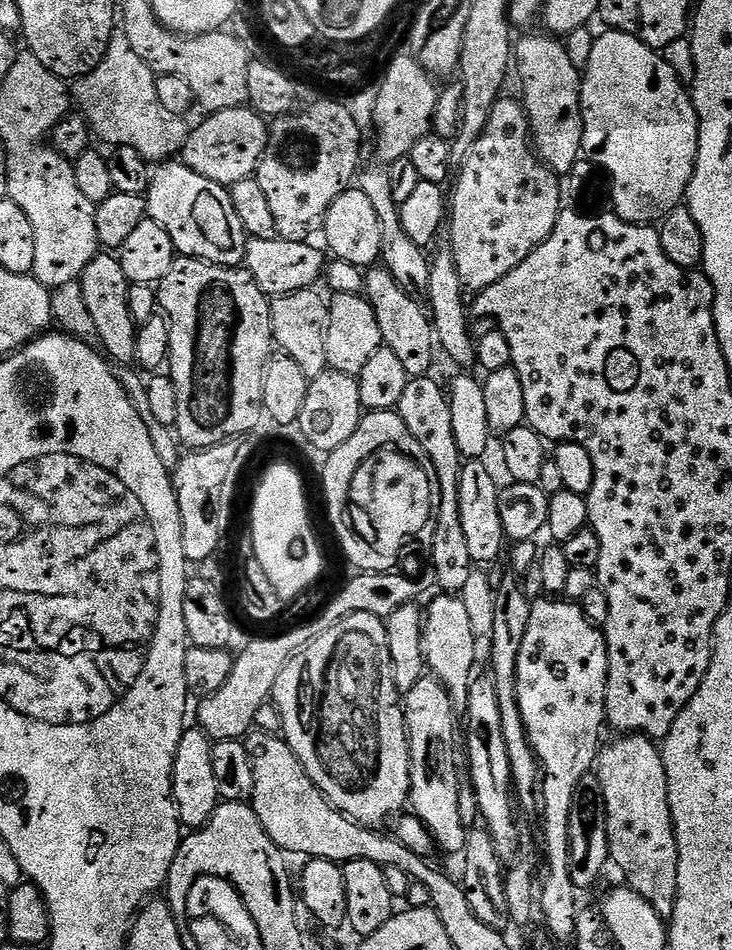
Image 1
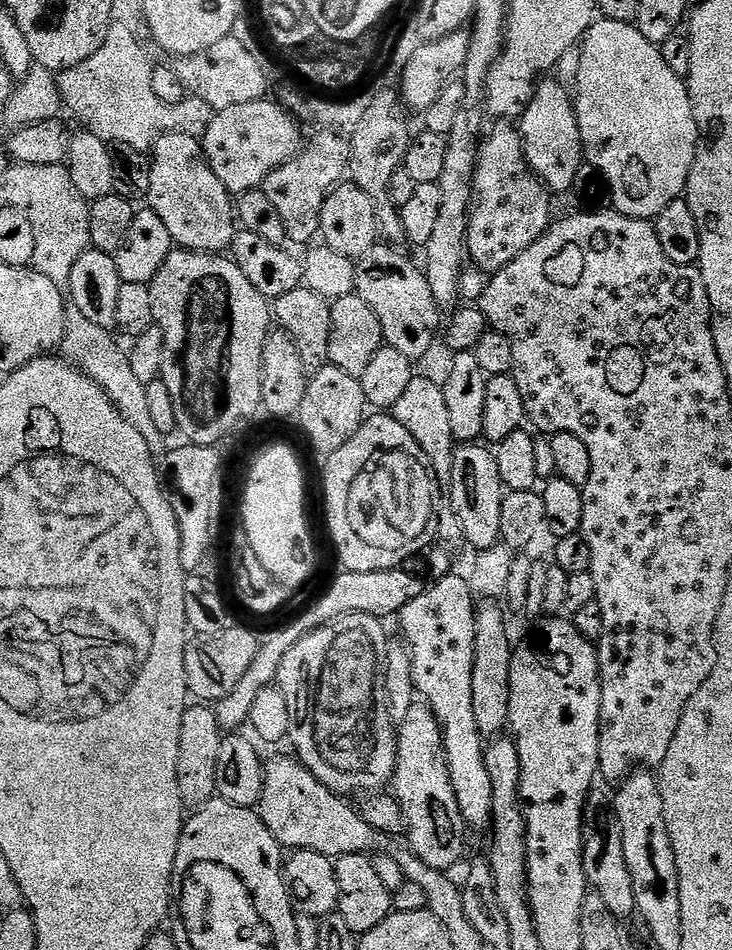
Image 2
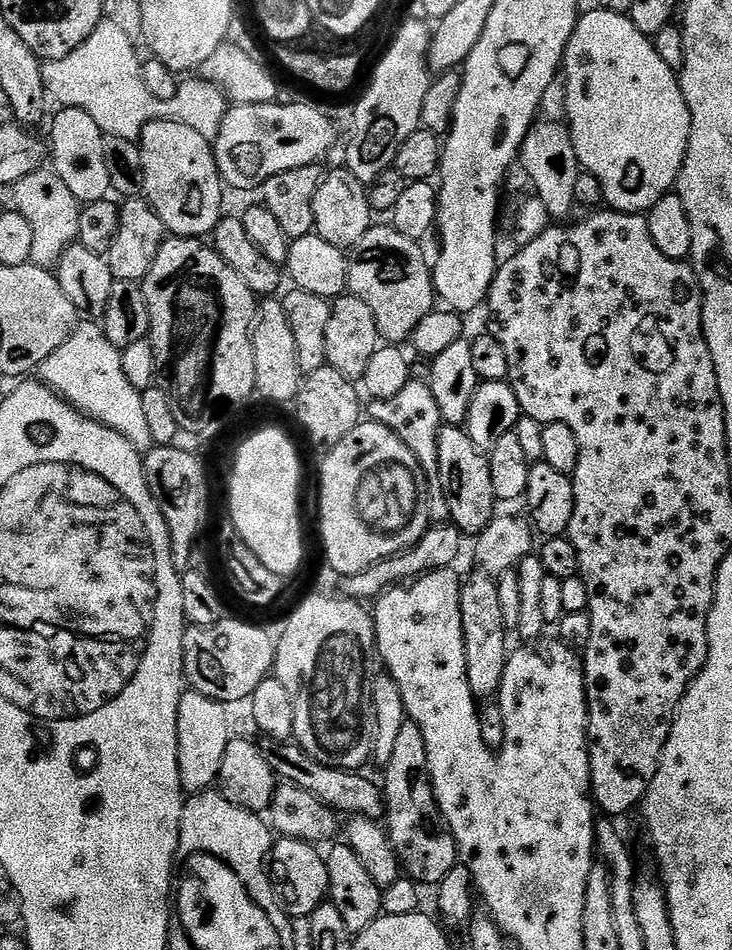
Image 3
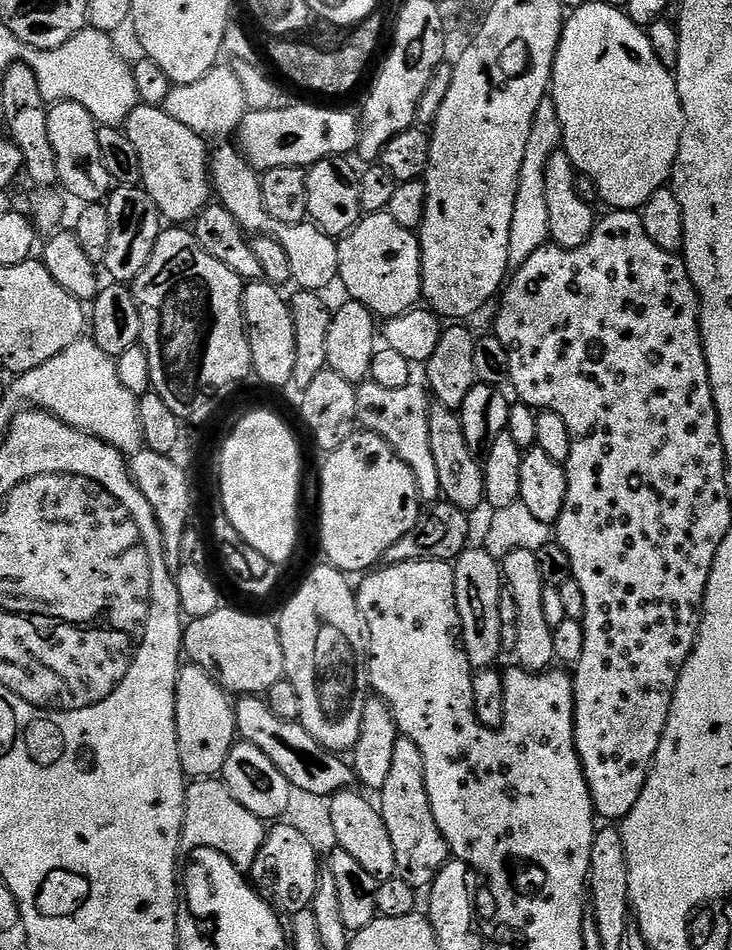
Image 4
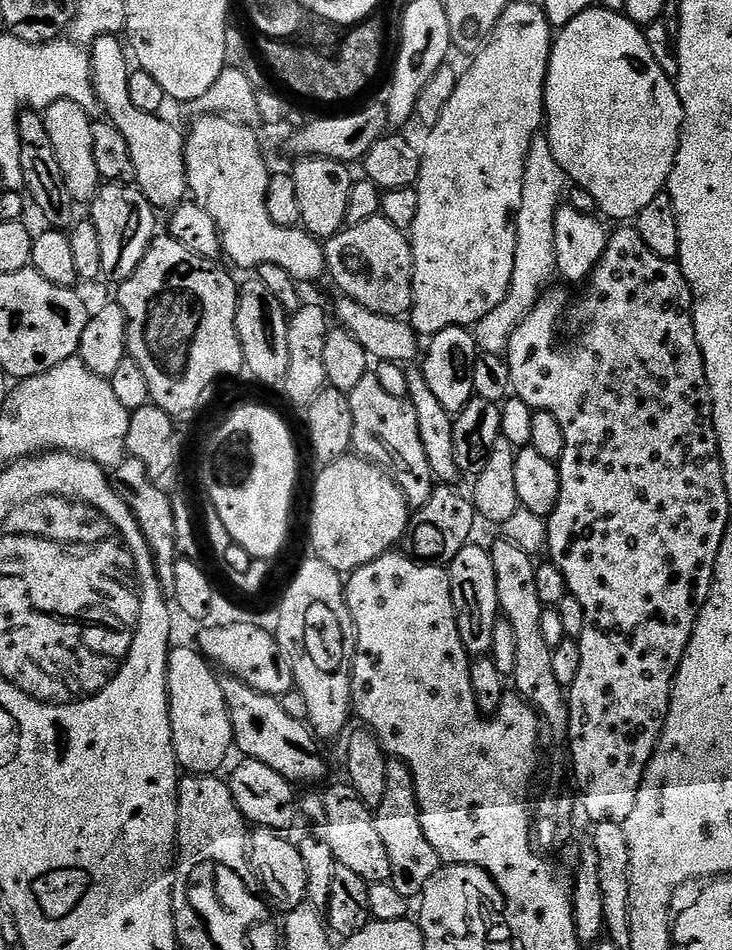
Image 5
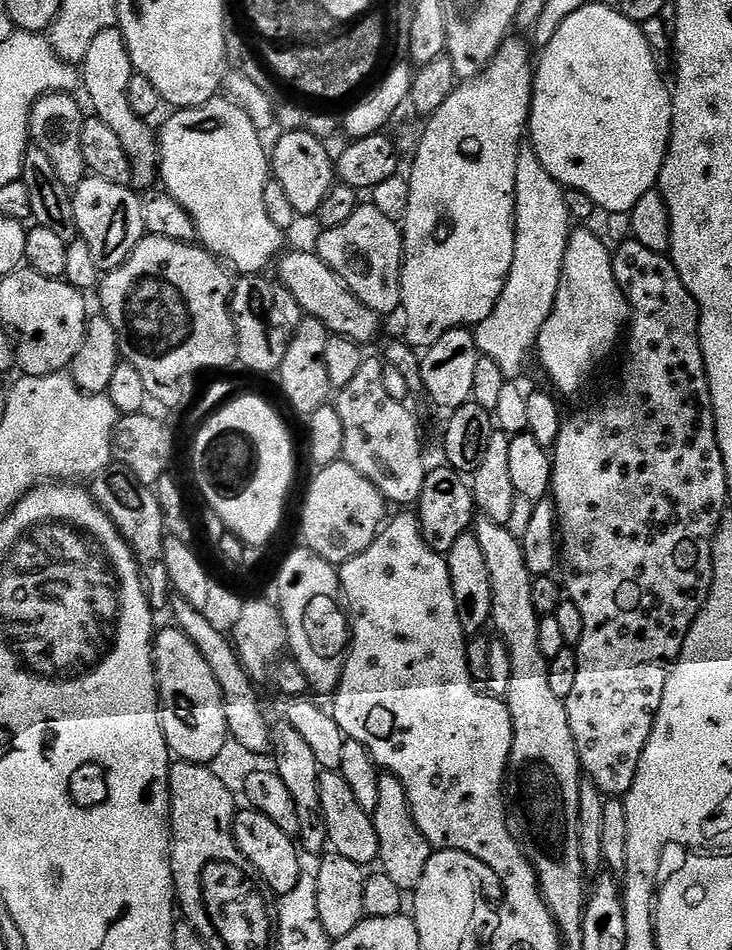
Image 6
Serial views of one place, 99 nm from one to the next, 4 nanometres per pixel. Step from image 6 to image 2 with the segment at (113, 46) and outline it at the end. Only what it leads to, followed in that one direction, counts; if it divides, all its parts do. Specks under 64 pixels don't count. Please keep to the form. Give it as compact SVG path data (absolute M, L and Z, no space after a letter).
M168 132L157 138L150 159L150 190L146 200L158 218L162 218L166 230L170 230L173 241L184 250L227 253L238 231L234 200L208 169L203 143L185 132Z

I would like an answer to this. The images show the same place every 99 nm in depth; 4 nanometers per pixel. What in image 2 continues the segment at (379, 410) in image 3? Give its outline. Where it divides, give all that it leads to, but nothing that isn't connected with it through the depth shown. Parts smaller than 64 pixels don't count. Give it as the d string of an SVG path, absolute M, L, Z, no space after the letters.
M413 375L410 386L406 386L404 393L398 397L398 402L390 409L390 415L414 437L414 442L422 446L422 454L430 458L430 466L438 482L436 495L436 521L438 530L436 535L439 543L449 550L456 550L464 544L462 526L458 526L458 518L454 514L454 506L450 498L450 474L452 473L452 459L456 453L458 442L454 438L454 430L450 430L450 414L446 407L446 394L439 383L436 384L428 376Z

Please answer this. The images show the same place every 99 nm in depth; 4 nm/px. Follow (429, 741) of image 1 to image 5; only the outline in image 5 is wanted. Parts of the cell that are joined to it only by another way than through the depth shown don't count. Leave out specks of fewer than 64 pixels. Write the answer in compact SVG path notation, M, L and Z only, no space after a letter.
M389 786L386 794L382 798L380 805L374 809L376 825L378 832L382 834L382 842L386 845L386 852L390 854L390 862L392 863L392 878L390 883L394 886L394 890L398 890L398 894L409 898L416 898L423 893L426 882L430 882L430 878L434 878L434 874L442 867L440 855L434 850L434 846L430 844L430 838L426 836L420 821L420 808L416 805L416 793L411 787L396 788Z

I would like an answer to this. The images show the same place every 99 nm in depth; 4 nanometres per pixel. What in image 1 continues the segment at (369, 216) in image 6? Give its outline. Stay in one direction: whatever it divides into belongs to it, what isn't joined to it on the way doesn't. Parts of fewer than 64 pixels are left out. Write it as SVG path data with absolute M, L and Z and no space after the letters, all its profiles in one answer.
M386 266L367 269L364 292L378 318L378 330L382 330L384 339L383 347L394 350L409 378L429 375L433 371L432 359L438 356L438 341L434 335L429 309L417 297L411 296Z

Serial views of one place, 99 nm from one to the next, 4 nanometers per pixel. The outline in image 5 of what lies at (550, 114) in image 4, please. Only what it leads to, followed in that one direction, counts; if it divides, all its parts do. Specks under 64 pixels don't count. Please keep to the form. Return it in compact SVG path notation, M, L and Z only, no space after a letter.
M538 134L532 140L524 171L522 202L516 212L516 253L514 254L514 278L510 278L510 290L506 298L486 318L474 326L476 347L480 352L504 356L508 351L510 334L525 320L542 293L549 287L552 276L557 275L554 254L554 214L565 195L566 177L550 150L547 135Z

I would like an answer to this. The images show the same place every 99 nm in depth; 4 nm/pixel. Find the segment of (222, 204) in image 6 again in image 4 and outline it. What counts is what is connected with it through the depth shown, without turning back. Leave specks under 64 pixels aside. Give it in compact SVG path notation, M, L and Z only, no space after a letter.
M239 147L220 148L211 153L210 175L214 196L219 203L224 205L230 214L234 214L236 223L248 234L263 234L279 240L285 248L290 262L292 279L305 292L323 293L333 283L337 283L340 271L338 270L337 241L333 237L321 232L315 224L305 222L303 224L279 224L264 208L264 204L258 199L260 195L260 176L248 167L247 160L240 154Z

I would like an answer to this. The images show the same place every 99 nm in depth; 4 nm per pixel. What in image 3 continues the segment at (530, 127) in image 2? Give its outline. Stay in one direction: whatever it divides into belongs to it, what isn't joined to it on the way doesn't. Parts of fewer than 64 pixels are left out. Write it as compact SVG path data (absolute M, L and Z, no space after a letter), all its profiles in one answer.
M536 122L528 132L524 144L520 147L519 163L524 163L524 172L532 183L535 199L546 206L549 217L556 222L564 222L577 207L574 198L574 186L582 171L578 162L578 154L574 154L572 134L560 122Z

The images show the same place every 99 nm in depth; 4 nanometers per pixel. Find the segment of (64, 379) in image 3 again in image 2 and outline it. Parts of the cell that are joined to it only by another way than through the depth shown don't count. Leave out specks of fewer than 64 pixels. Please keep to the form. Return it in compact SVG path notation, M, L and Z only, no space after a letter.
M75 306L69 307L66 330L58 349L59 355L73 367L87 373L100 388L103 388L107 396L114 401L124 419L128 420L145 439L152 456L154 458L163 457L168 450L168 445L166 445L168 438L162 434L155 425L154 418L151 417L145 385L135 377L128 352L125 349L122 350L112 335L114 334L109 329L95 325Z

